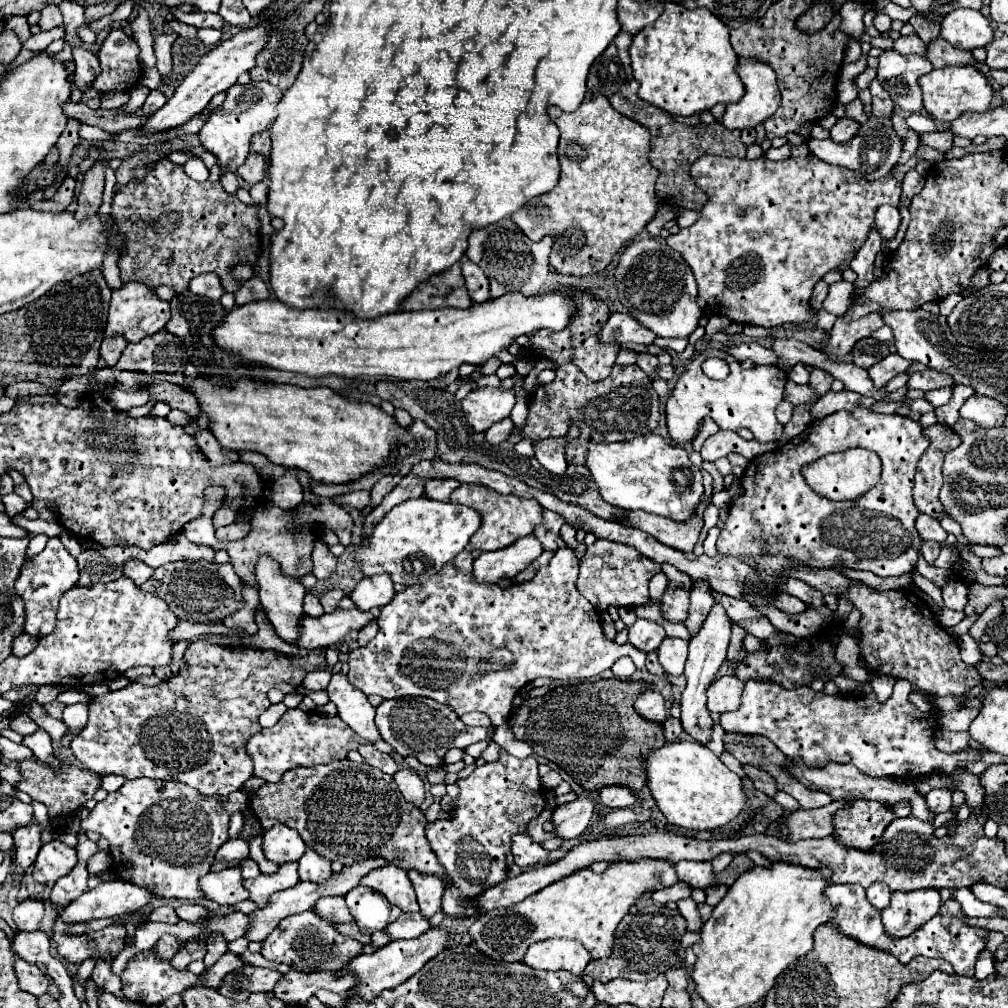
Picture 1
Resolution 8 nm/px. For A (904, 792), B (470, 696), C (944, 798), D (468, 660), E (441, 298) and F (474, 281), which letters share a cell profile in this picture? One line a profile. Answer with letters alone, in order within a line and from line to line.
A
B D
C
E
F

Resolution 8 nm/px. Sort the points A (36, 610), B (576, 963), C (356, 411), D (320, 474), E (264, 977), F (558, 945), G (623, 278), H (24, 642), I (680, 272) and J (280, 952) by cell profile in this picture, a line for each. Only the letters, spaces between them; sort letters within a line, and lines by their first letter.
A
B F
C D
E
G I
H
J

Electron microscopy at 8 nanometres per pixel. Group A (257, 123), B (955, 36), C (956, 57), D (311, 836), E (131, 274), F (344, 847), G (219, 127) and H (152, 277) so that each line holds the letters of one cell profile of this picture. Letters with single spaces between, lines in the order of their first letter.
A G
B
C
D F
E H

